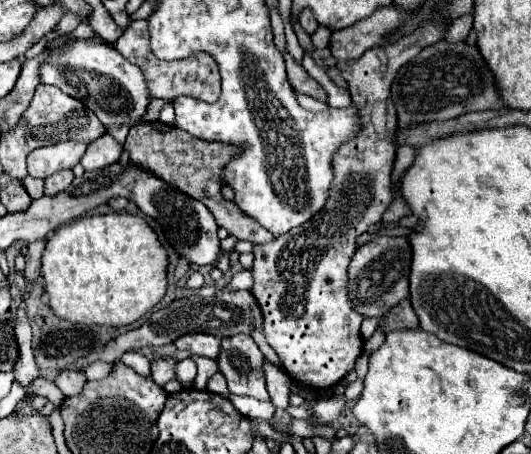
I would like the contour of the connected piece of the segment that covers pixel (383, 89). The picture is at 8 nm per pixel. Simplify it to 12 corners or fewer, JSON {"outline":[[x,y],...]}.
{"outline":[[446,26],[338,62],[362,132],[310,222],[254,246],[264,336],[330,388],[362,352],[356,238],[394,200],[390,84]]}

